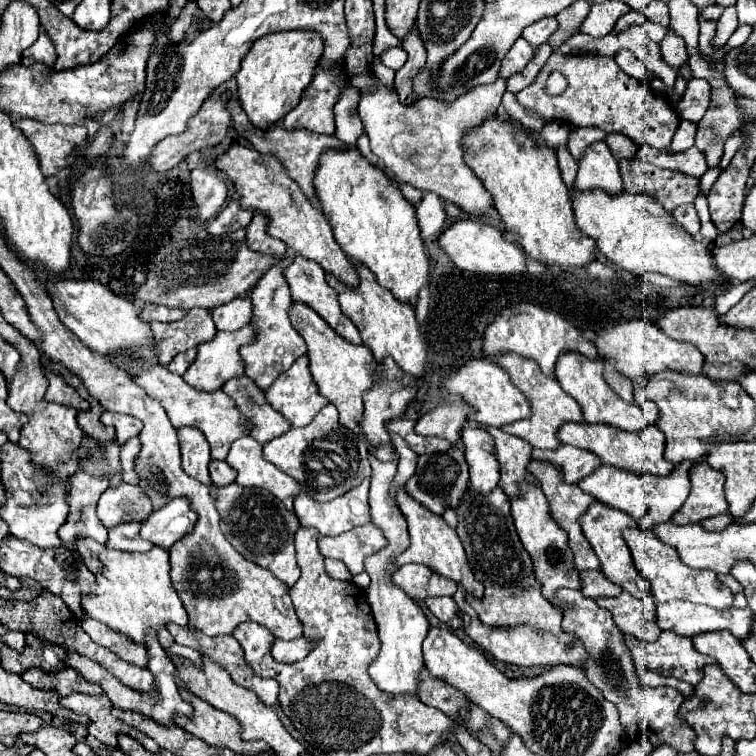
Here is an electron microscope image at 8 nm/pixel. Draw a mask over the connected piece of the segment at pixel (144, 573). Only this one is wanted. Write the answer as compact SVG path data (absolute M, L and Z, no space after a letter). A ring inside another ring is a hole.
M77 538L75 550L79 552L85 566L95 574L95 590L85 594L83 610L105 622L109 628L133 638L139 644L145 644L147 626L157 630L159 624L175 622L187 626L187 612L173 590L169 580L169 552L161 546L153 546L149 552L119 552L109 550L105 544Z

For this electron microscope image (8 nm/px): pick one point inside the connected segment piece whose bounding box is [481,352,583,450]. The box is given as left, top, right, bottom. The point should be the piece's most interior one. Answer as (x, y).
(550, 407)

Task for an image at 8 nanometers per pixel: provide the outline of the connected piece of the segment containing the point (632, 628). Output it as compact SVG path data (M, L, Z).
M621 592L617 598L597 598L599 606L613 614L613 622L623 634L635 634L641 642L655 642L661 634L655 622L655 602L651 598L633 598Z

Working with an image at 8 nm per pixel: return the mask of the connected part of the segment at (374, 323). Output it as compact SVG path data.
M355 264L355 270L359 274L359 286L357 288L345 286L333 274L325 276L327 284L331 288L335 288L335 292L339 296L339 304L341 304L343 314L359 328L363 344L369 346L369 350L373 352L377 362L391 356L403 372L407 372L415 378L423 376L425 364L427 364L427 352L423 346L419 324L415 320L415 310L407 302L397 302L397 298L393 298L393 294L387 288L379 286L379 282L375 280L375 276L371 274L369 268Z

